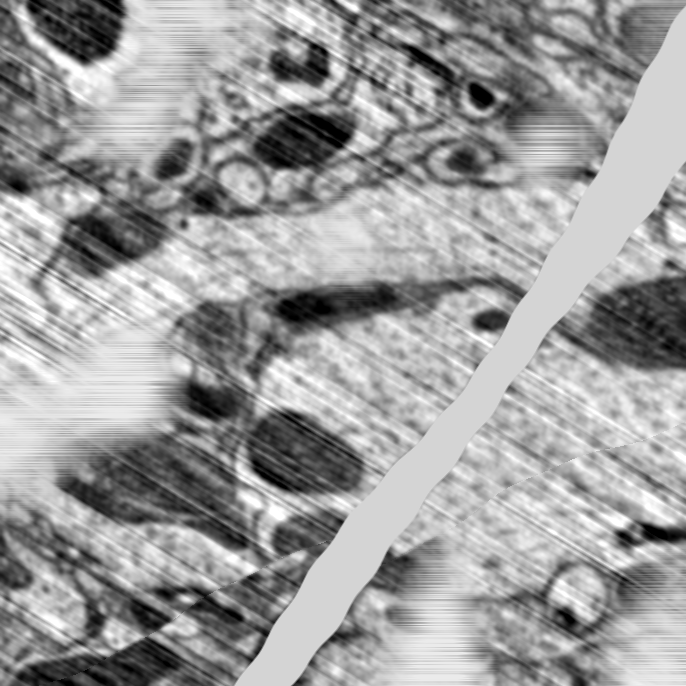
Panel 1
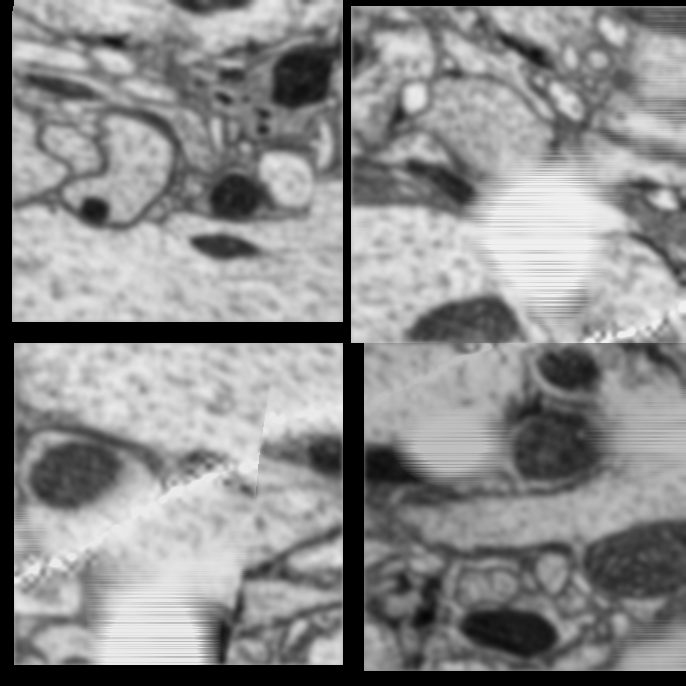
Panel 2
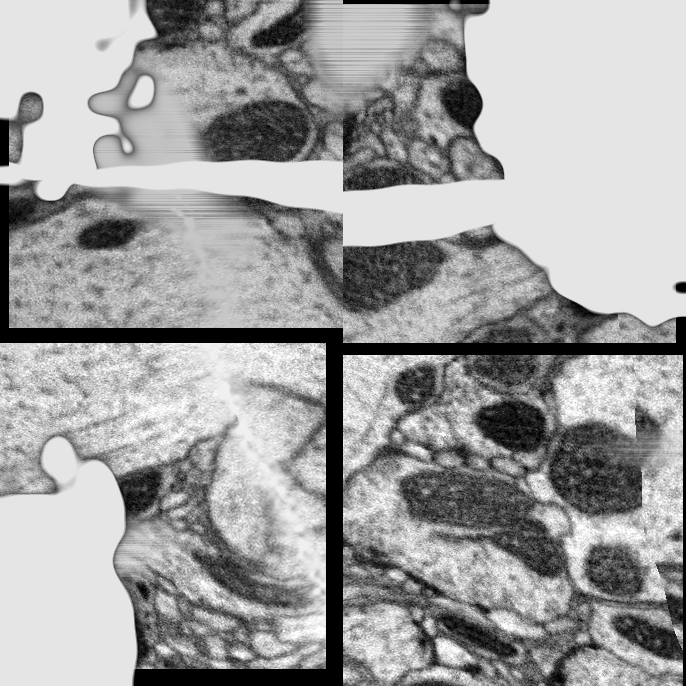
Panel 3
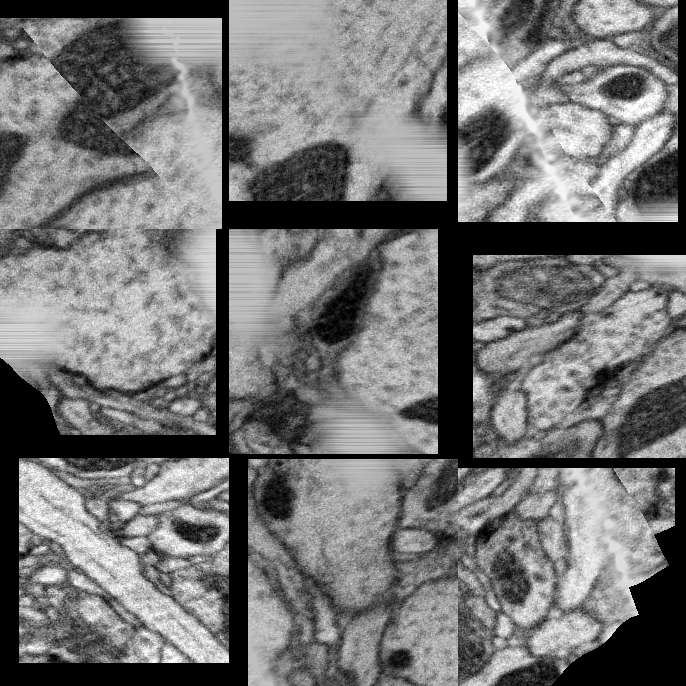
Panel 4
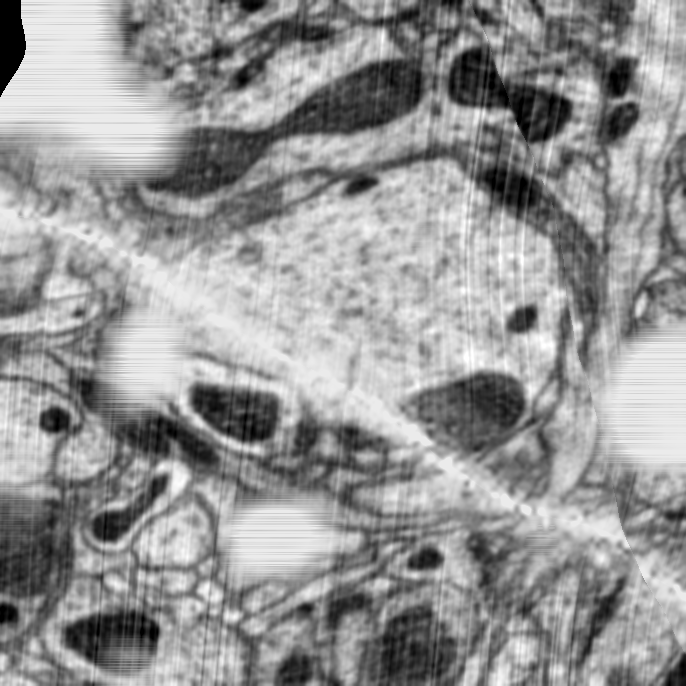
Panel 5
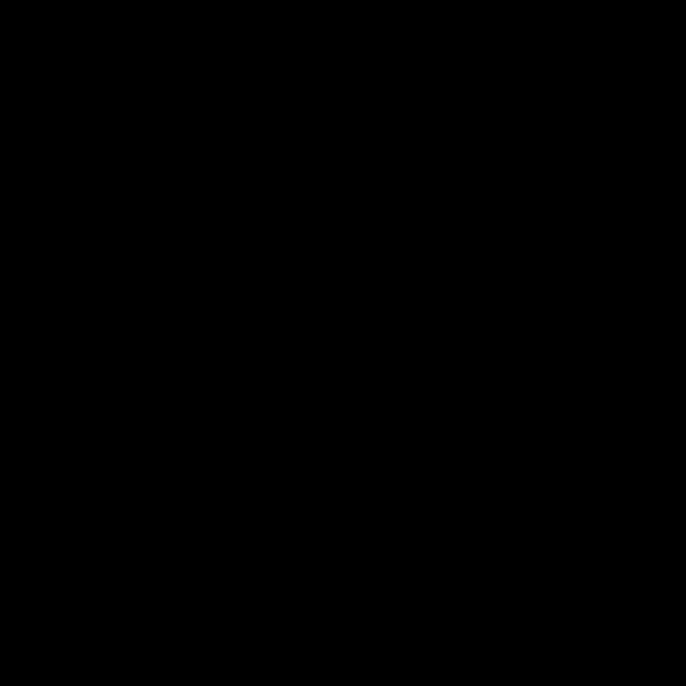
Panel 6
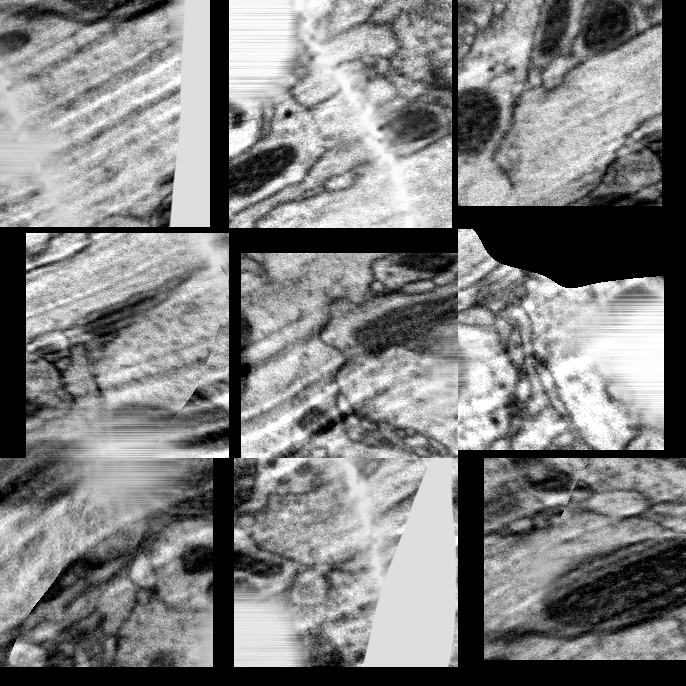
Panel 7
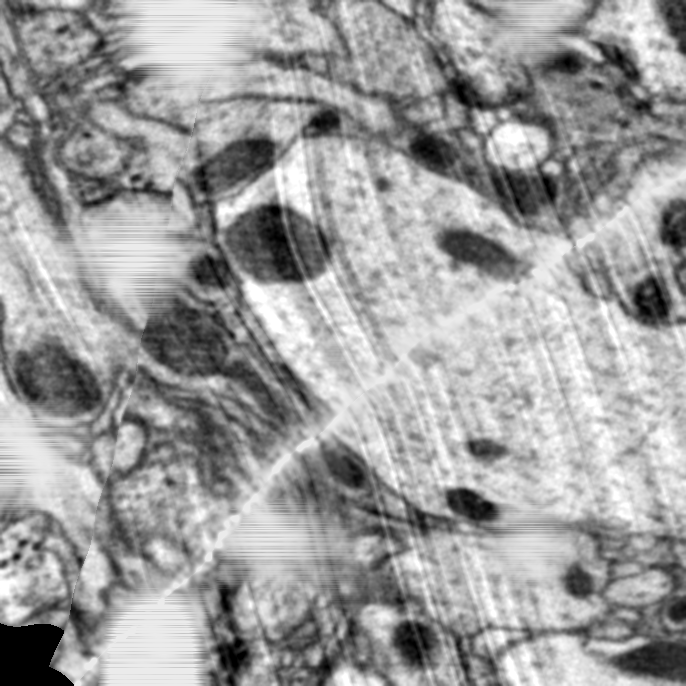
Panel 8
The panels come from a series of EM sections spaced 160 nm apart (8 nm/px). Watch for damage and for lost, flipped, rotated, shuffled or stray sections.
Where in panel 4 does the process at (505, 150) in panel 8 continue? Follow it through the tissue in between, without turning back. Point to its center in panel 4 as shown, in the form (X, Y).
(478, 117)

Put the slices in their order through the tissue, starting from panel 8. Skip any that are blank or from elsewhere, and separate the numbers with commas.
8, 2, 3, 1, 7, 4, 5

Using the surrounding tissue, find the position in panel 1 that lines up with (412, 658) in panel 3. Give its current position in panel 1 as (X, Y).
(80, 633)

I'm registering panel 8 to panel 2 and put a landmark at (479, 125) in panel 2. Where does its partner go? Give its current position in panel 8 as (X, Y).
(377, 45)

